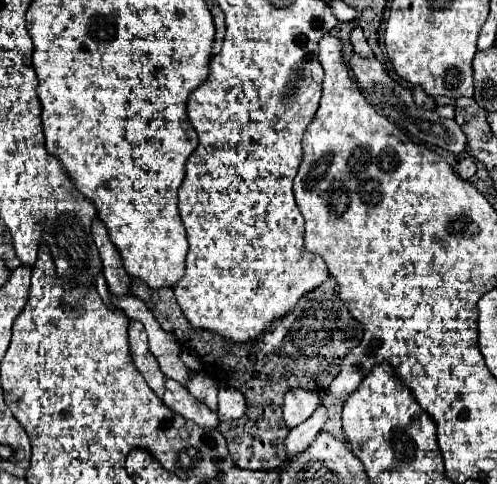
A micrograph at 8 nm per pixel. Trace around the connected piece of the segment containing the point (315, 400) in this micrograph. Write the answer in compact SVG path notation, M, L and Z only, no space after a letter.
M291 389L283 401L283 419L287 427L297 427L313 415L319 405L319 393L307 389Z

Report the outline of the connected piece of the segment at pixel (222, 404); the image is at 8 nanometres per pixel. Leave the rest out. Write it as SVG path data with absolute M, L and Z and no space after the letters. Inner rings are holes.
M222 386L218 392L218 407L219 419L233 421L233 419L239 419L245 413L245 398L237 389Z

